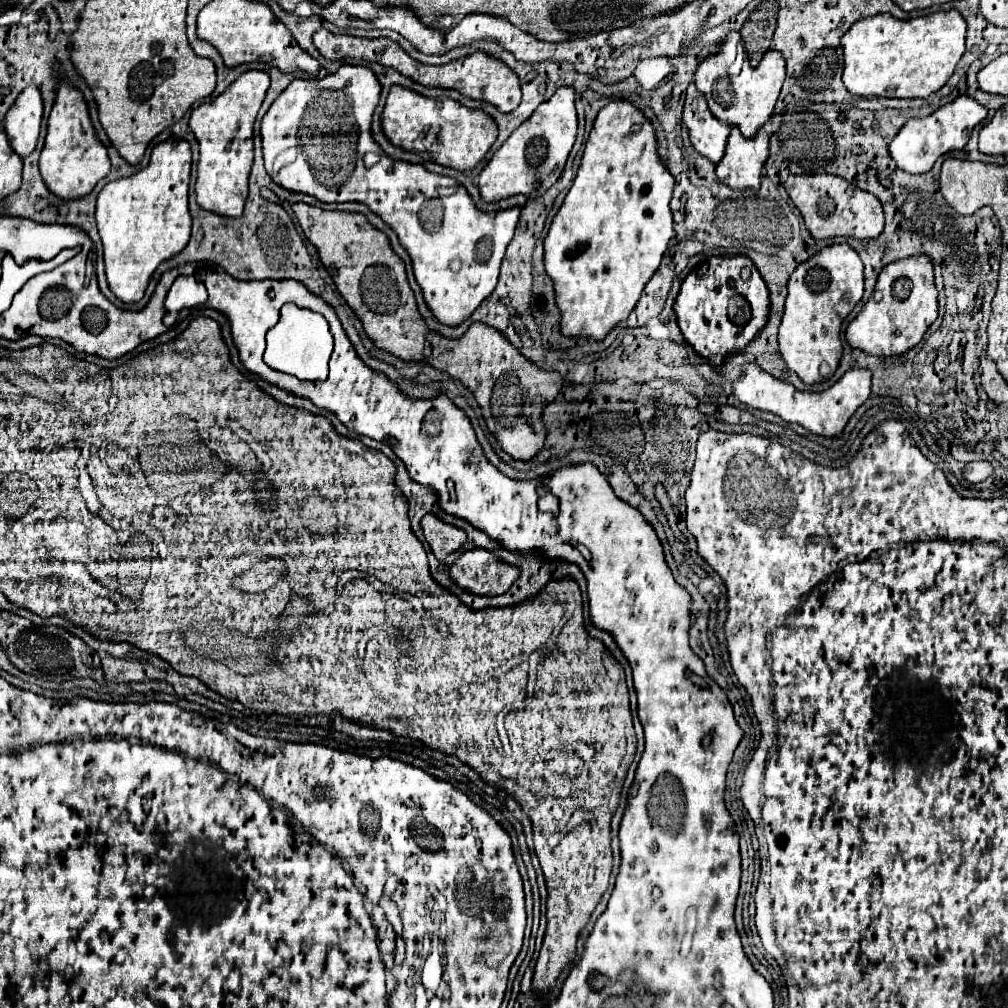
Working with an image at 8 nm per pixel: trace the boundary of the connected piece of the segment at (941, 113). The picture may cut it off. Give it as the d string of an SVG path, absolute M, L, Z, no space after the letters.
M959 96L953 102L937 108L933 114L925 116L925 118L911 118L903 124L903 128L897 132L895 140L889 144L889 154L895 160L895 164L909 172L909 174L923 174L927 170L933 168L935 160L949 152L949 150L961 150L969 136L971 130L981 124L987 116L987 108L981 106L977 100L973 100L971 96Z

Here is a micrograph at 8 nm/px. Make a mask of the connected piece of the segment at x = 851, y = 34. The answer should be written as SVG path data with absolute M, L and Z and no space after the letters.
M957 10L913 20L899 20L891 14L861 18L841 38L845 56L843 84L853 96L927 98L951 78L965 52L965 30L967 24Z

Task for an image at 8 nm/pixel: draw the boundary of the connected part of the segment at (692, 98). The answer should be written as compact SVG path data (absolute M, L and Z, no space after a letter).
M693 82L687 88L683 124L689 130L689 140L691 140L693 148L701 156L709 158L711 162L719 162L725 152L729 126L725 126L725 122L719 122L717 118L713 118L711 110L707 108L705 98L699 94L699 90L693 86Z

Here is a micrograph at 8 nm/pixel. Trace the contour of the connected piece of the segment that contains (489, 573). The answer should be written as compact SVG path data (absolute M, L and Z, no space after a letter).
M473 548L465 552L453 566L451 578L473 594L495 596L509 590L521 570L503 562L485 548Z

